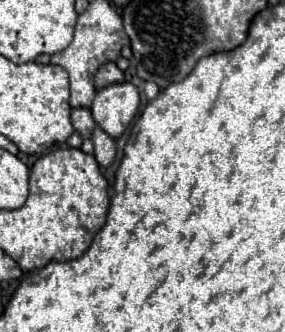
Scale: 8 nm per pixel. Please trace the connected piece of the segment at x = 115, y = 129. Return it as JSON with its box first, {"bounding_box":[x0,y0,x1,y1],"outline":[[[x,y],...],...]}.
{"bounding_box":[90,81,140,139],"outline":[[[124,81],[124,83],[114,83],[96,91],[90,111],[94,115],[94,121],[110,137],[116,139],[124,133],[124,129],[136,117],[138,107],[140,107],[138,89],[132,83]]]}

